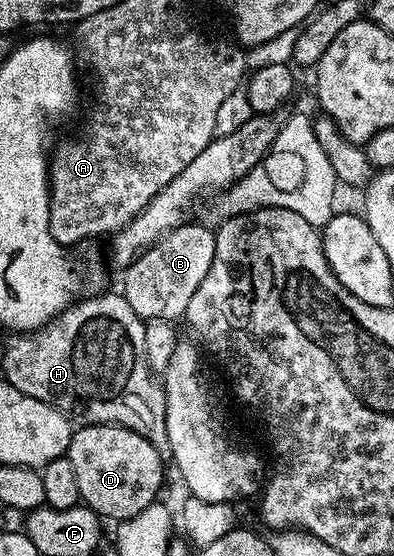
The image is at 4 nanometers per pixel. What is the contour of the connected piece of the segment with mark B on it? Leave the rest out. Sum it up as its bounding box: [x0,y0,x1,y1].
[121,222,215,321]

